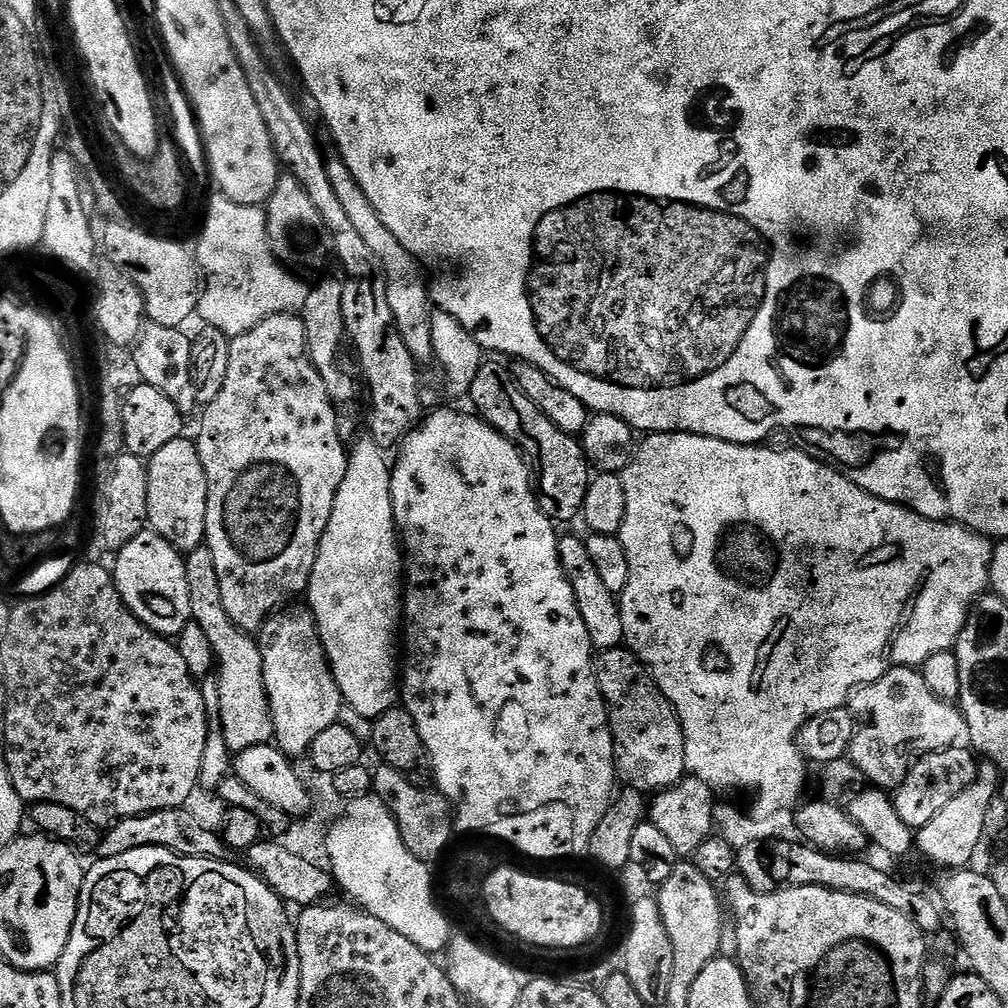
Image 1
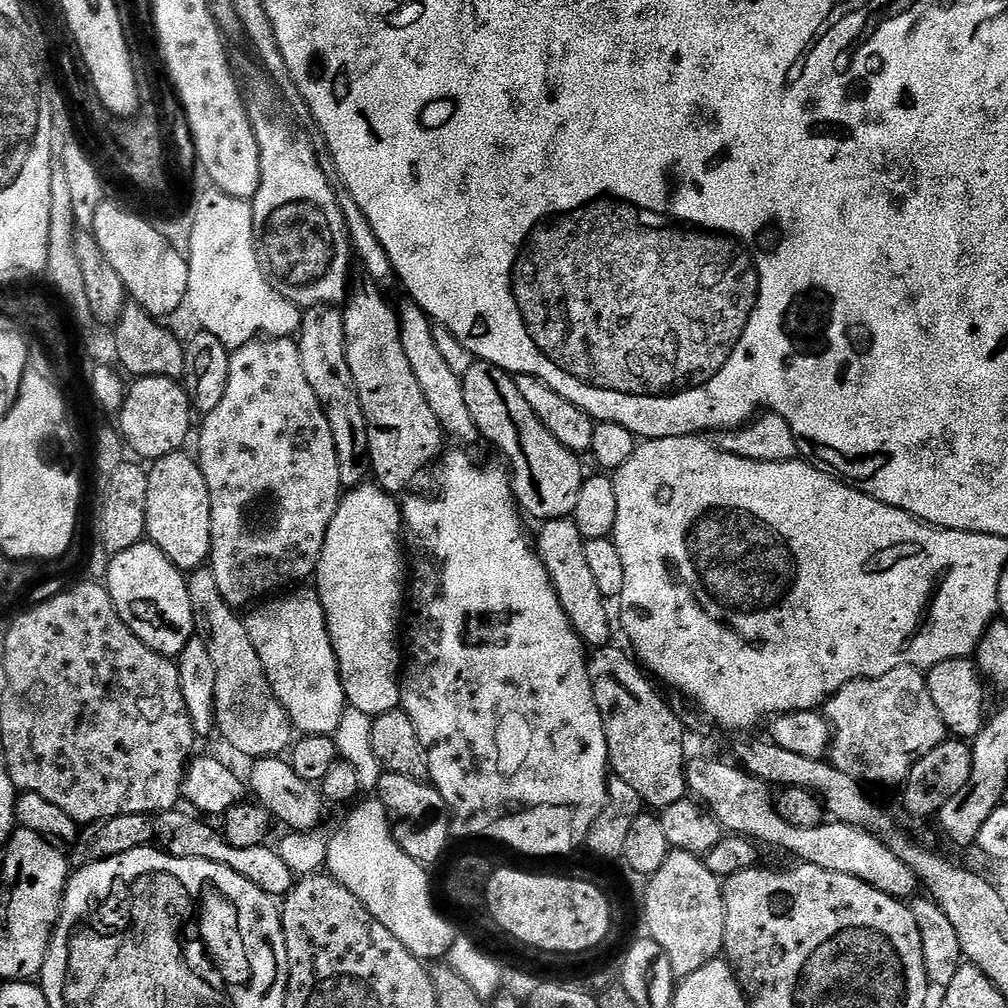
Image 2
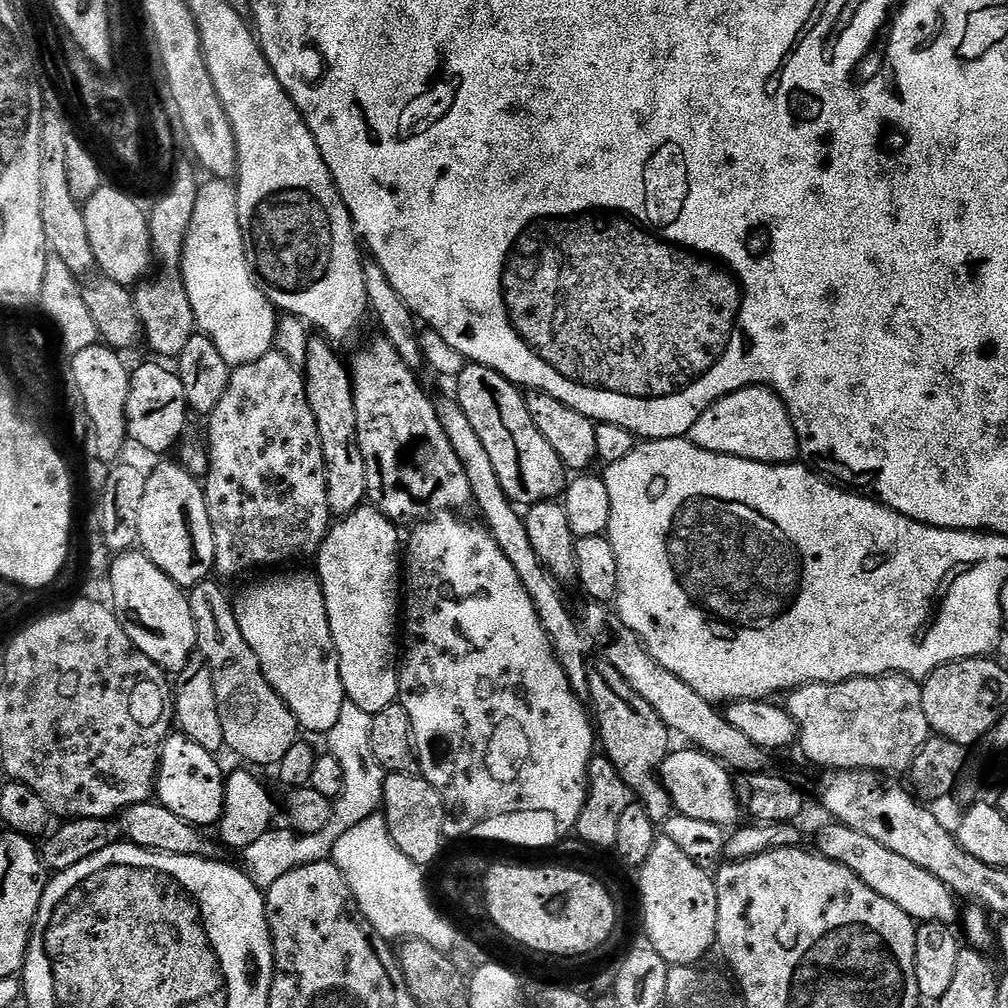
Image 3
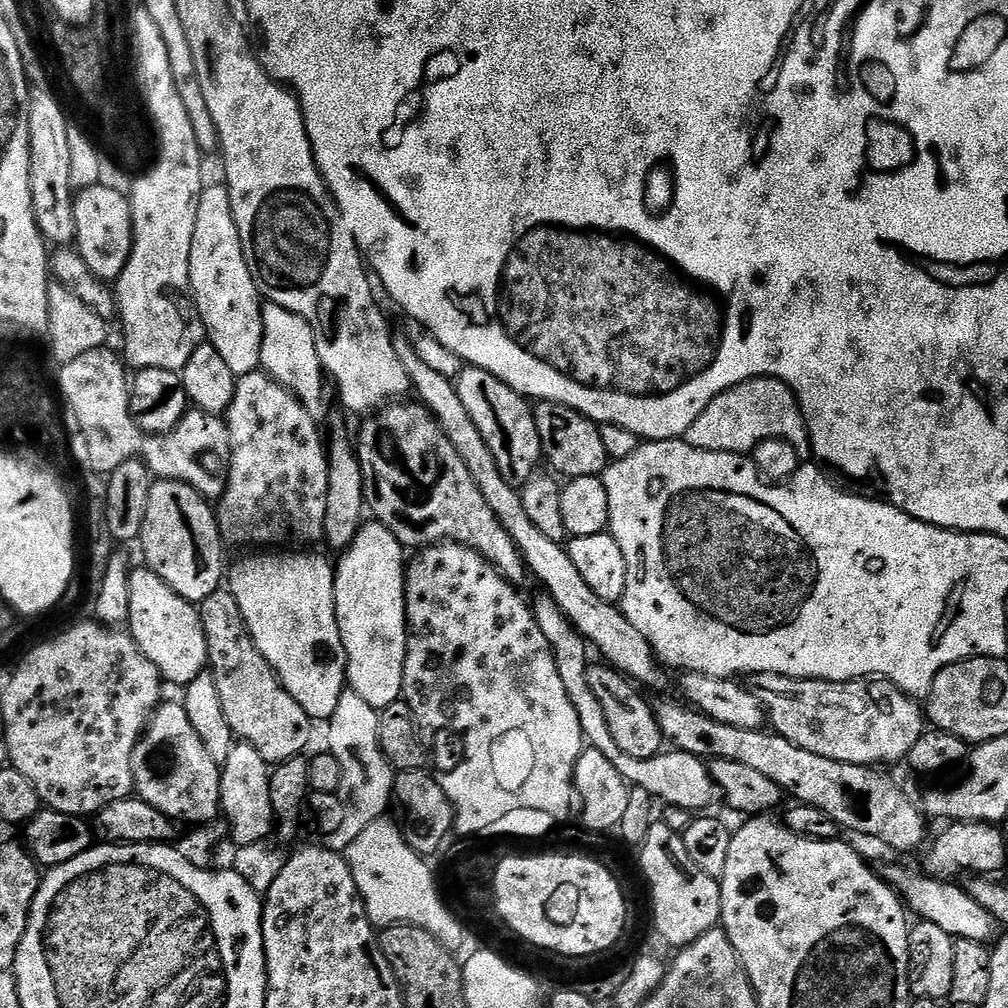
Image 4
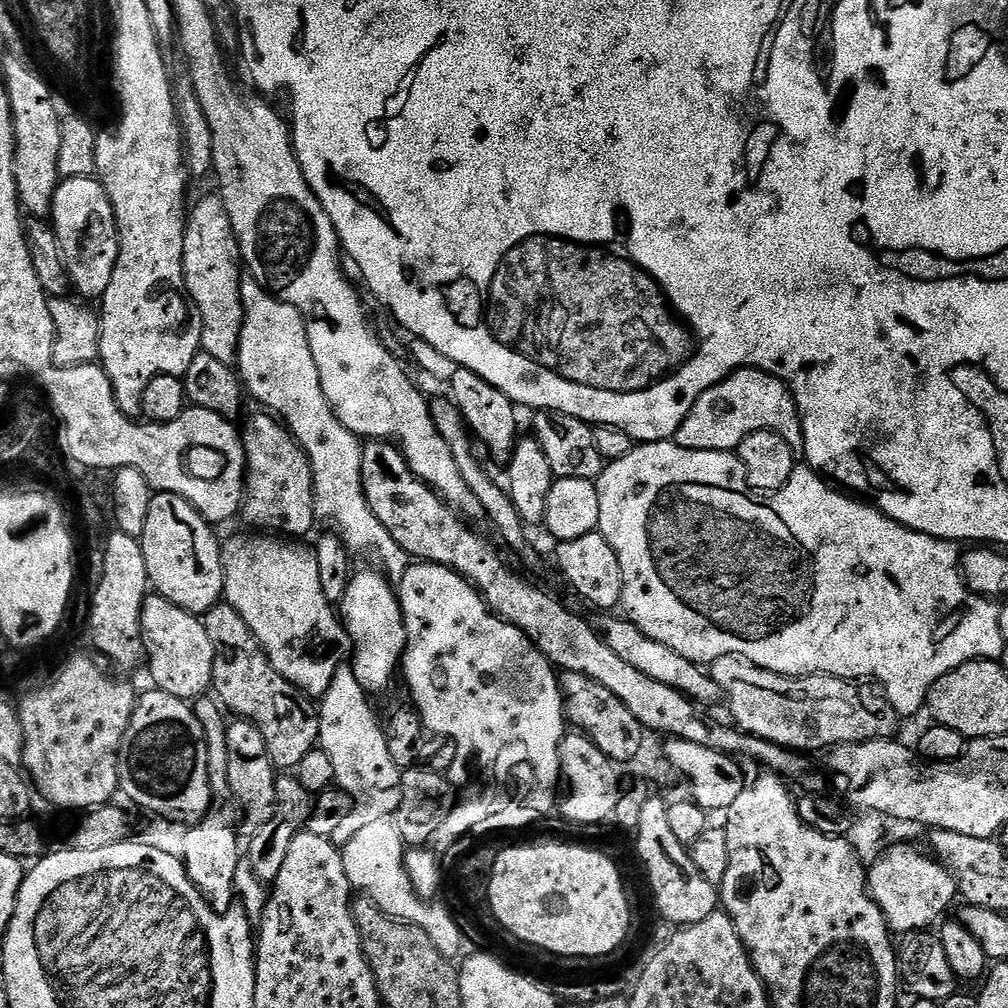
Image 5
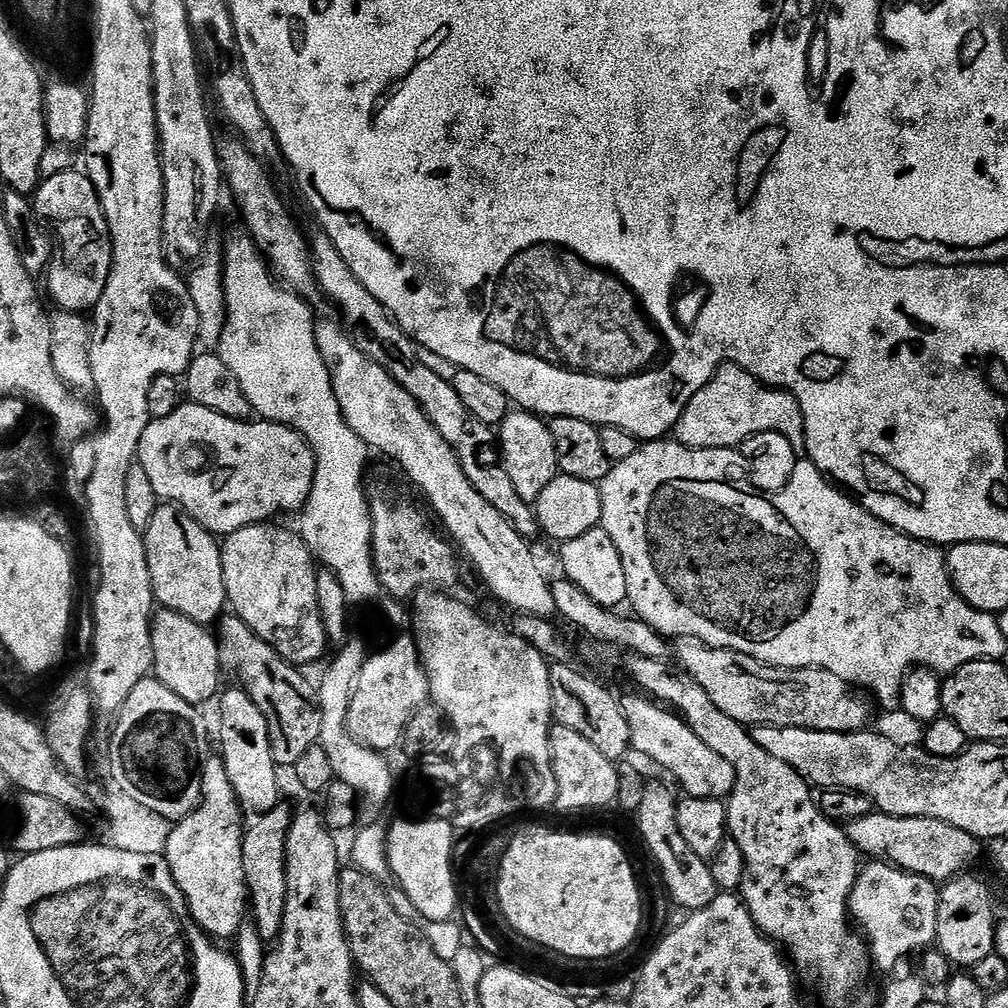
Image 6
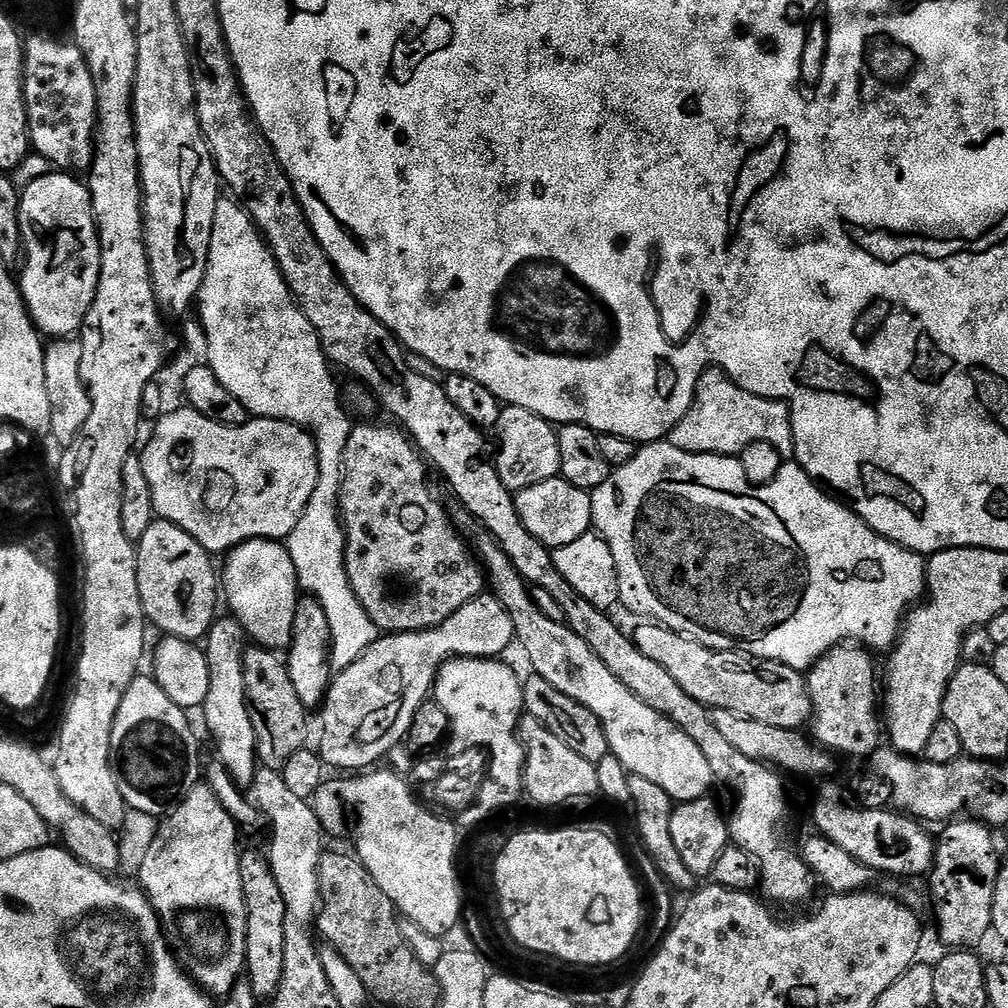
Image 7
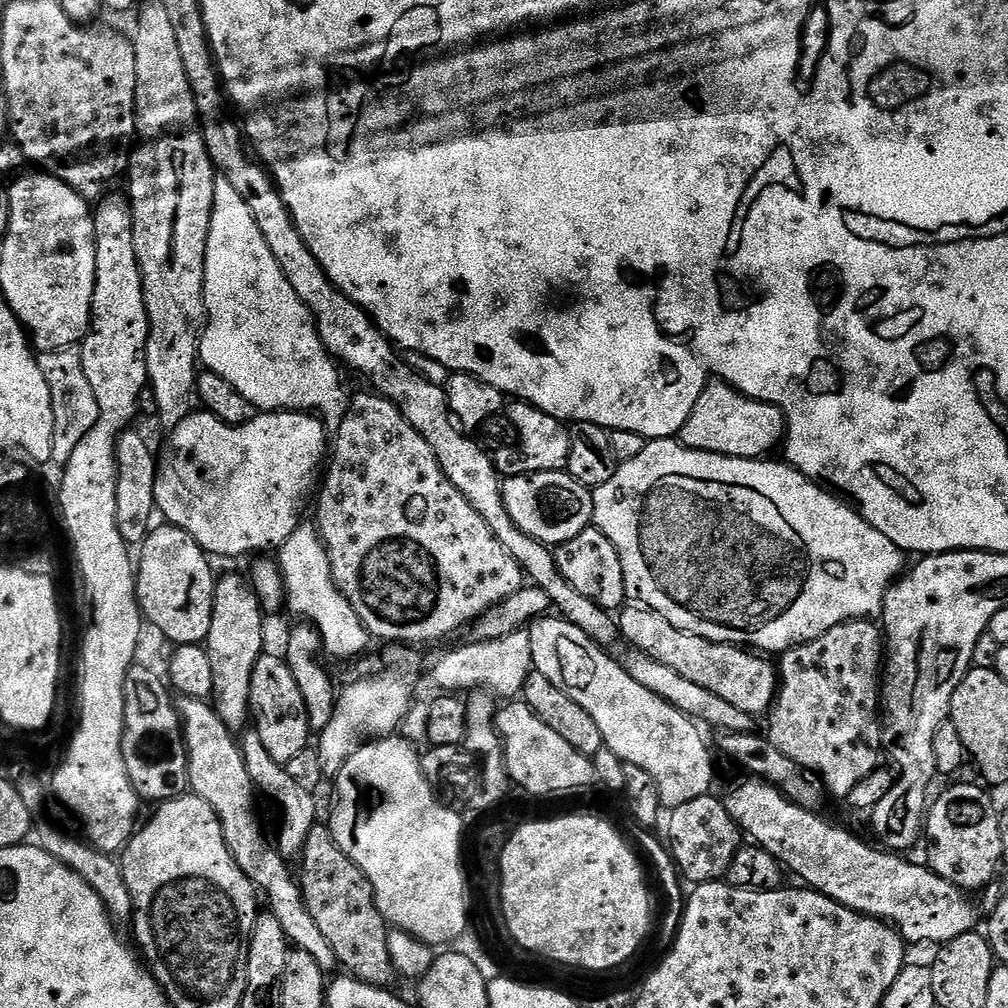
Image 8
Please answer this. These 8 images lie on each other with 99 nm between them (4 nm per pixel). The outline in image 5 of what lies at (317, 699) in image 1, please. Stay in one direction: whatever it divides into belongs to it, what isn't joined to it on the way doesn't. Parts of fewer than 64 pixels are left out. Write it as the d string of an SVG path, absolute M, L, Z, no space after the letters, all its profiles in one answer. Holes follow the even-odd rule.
M272 534L232 536L222 544L220 561L224 563L224 594L229 609L250 626L256 641L268 656L274 670L284 680L300 689L309 698L326 694L334 674L345 663L350 652L350 641L337 609L322 594L322 581L318 574L315 547Z

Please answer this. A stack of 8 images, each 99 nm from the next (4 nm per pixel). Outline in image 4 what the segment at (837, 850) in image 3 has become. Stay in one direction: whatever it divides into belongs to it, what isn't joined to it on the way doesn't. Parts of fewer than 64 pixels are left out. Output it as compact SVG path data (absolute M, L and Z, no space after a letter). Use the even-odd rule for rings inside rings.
M890 866L886 870L883 869L882 875L887 883L895 888L906 901L909 911L914 914L916 912L919 919L935 924L957 940L973 940L984 944L988 942L988 939L990 939L989 941L993 939L994 921L991 914L982 906L978 906L978 902L974 902L974 898L968 895L963 887L955 888L955 883L946 883L920 872L912 875L900 866Z

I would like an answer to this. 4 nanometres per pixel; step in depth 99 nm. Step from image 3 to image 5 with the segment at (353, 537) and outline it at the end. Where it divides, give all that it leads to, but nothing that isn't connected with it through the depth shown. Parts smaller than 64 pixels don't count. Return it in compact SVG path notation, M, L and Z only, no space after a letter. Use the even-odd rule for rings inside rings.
M383 571L353 575L342 601L342 623L350 641L350 667L356 681L369 694L382 691L395 676L397 679L406 646L398 592Z

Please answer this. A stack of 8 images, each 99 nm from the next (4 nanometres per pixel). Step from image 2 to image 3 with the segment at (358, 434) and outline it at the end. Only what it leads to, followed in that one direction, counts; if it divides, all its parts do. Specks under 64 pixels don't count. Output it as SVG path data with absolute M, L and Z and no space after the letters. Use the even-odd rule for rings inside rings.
M316 334L308 341L306 362L303 365L304 385L318 422L318 438L322 438L322 454L326 458L326 482L328 483L328 508L333 517L345 518L356 512L368 500L368 483L366 482L366 458L362 458L362 446L358 446L358 414L354 410L354 390L352 374L347 363L340 361L340 356L325 337Z

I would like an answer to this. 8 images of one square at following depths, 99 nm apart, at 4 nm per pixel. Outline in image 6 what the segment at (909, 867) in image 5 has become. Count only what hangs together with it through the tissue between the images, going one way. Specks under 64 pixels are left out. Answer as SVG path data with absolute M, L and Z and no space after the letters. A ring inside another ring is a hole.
M868 862L861 867L848 899L848 914L866 941L873 965L879 971L881 968L892 972L907 956L923 953L935 945L939 901L937 885L925 876L903 872L883 862Z

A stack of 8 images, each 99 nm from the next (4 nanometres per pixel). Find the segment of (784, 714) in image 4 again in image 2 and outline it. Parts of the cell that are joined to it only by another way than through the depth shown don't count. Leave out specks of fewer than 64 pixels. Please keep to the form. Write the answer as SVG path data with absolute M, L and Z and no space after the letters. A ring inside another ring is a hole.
M901 666L873 680L850 682L827 700L822 712L832 726L830 762L864 786L903 785L912 767L946 739L925 673L916 666Z

